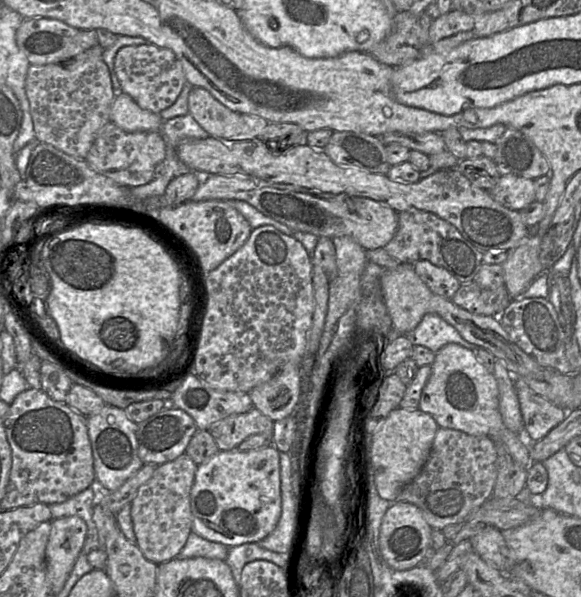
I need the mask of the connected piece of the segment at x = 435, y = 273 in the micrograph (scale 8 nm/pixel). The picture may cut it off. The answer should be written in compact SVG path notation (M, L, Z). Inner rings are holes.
M419 260L413 264L413 267L431 291L446 299L451 300L461 285L449 271L428 260Z

